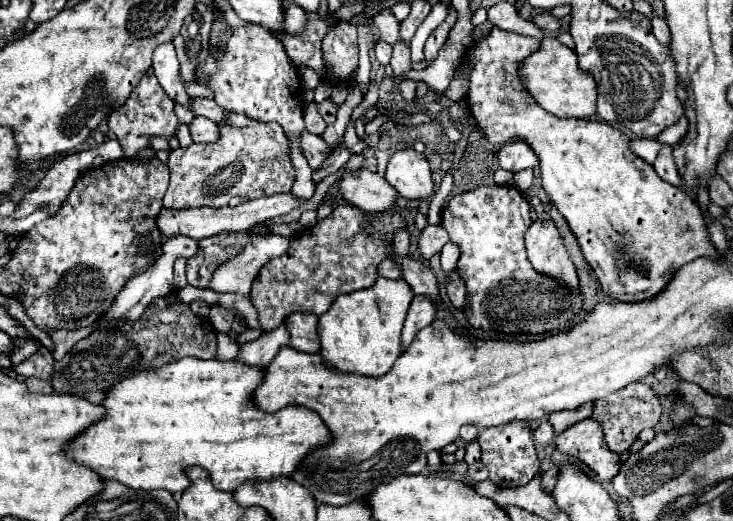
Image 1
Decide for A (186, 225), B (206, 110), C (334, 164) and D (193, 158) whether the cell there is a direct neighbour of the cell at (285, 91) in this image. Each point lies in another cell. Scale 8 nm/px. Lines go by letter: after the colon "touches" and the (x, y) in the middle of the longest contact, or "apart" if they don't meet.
A: touches (298, 195)
B: touches (220, 105)
C: touches (313, 178)
D: touches (284, 138)

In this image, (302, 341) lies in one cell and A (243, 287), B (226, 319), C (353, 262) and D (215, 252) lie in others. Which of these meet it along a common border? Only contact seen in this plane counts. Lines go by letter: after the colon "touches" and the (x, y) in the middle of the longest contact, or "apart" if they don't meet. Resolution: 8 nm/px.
A: apart
B: apart
C: touches (302, 312)
D: apart

